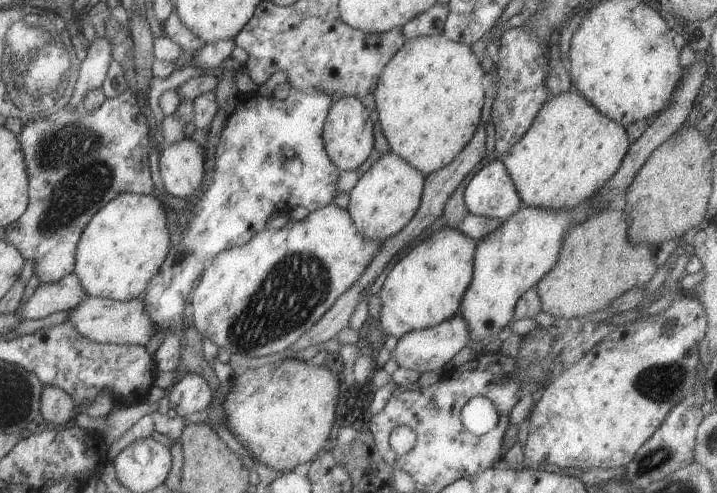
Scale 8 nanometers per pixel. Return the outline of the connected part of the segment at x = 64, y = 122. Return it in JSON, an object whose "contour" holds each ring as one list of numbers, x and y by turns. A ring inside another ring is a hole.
{"contour":[[127,87,119,96,103,100,93,112,87,112,80,103,36,117,23,124,16,137,27,173,28,204,25,212,4,228,2,240,17,248,23,260,33,262,33,275,39,284,59,282,73,273,79,237,97,210,121,193,153,195,148,161,149,127,135,94]]}

